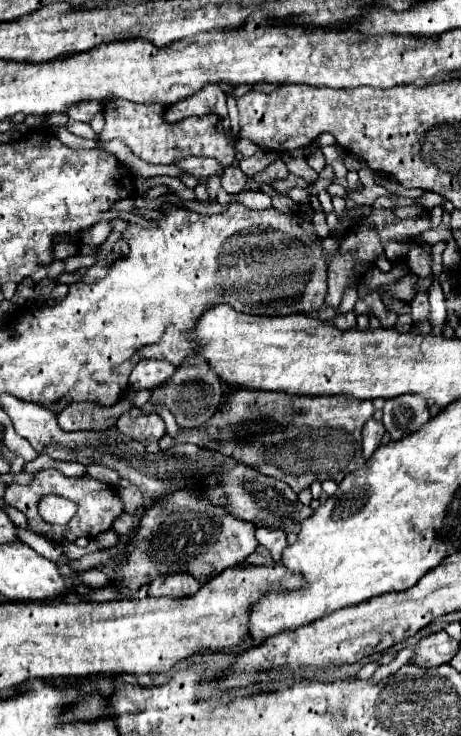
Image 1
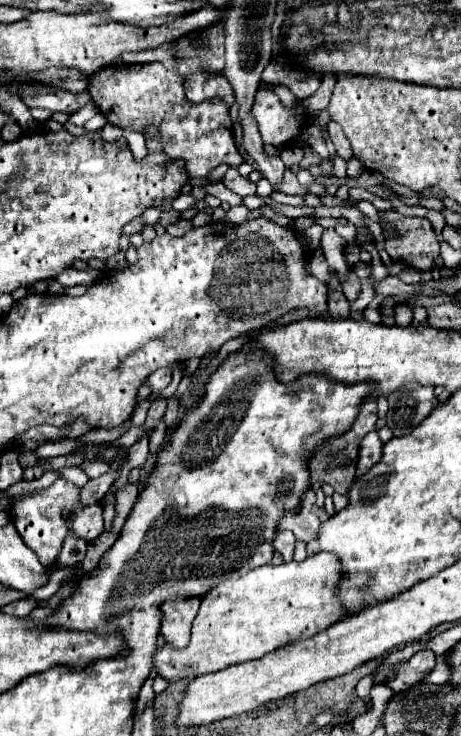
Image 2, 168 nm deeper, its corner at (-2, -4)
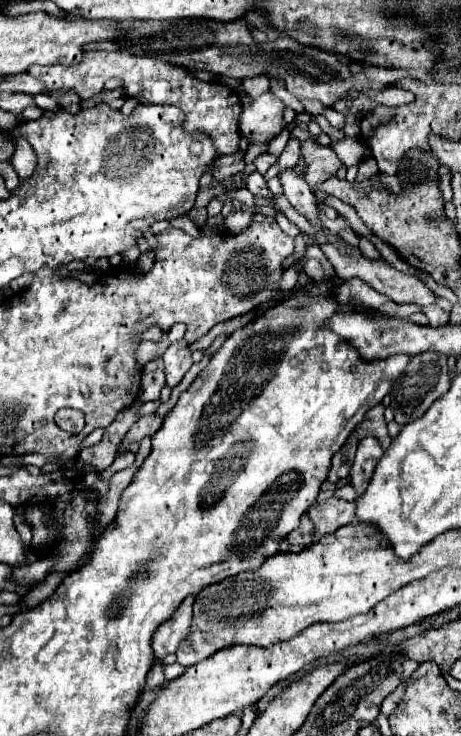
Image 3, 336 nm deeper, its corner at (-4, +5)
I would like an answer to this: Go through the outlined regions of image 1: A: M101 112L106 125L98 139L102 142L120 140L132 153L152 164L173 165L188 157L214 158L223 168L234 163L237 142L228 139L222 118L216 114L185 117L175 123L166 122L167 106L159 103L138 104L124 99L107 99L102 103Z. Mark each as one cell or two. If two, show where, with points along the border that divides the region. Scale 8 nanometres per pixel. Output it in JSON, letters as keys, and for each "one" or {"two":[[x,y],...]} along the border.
{"A":"one"}

